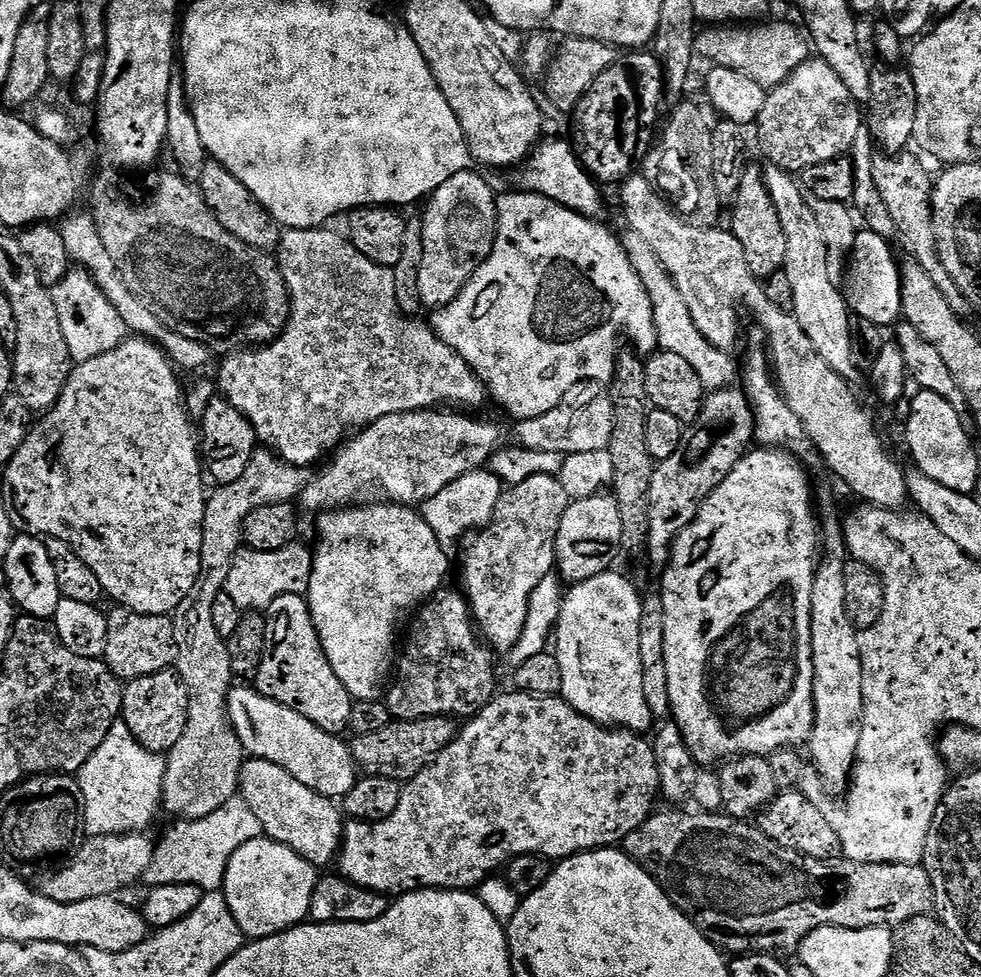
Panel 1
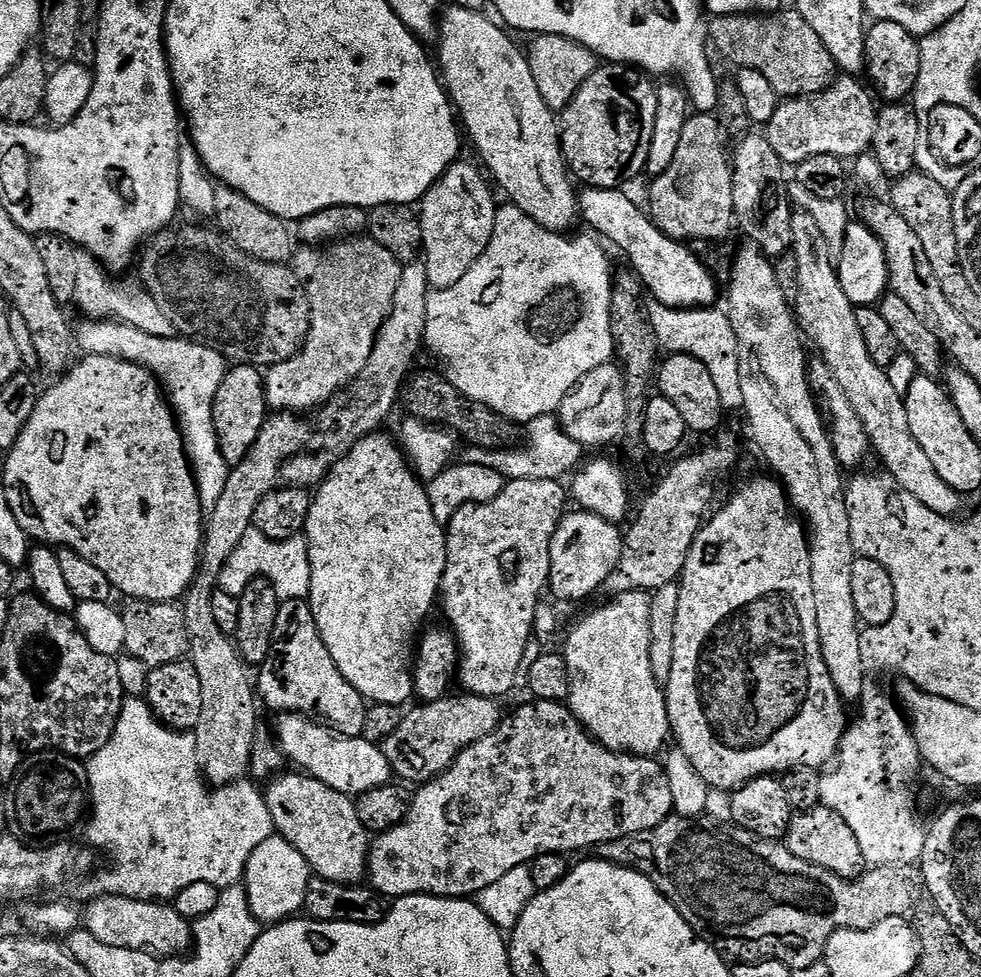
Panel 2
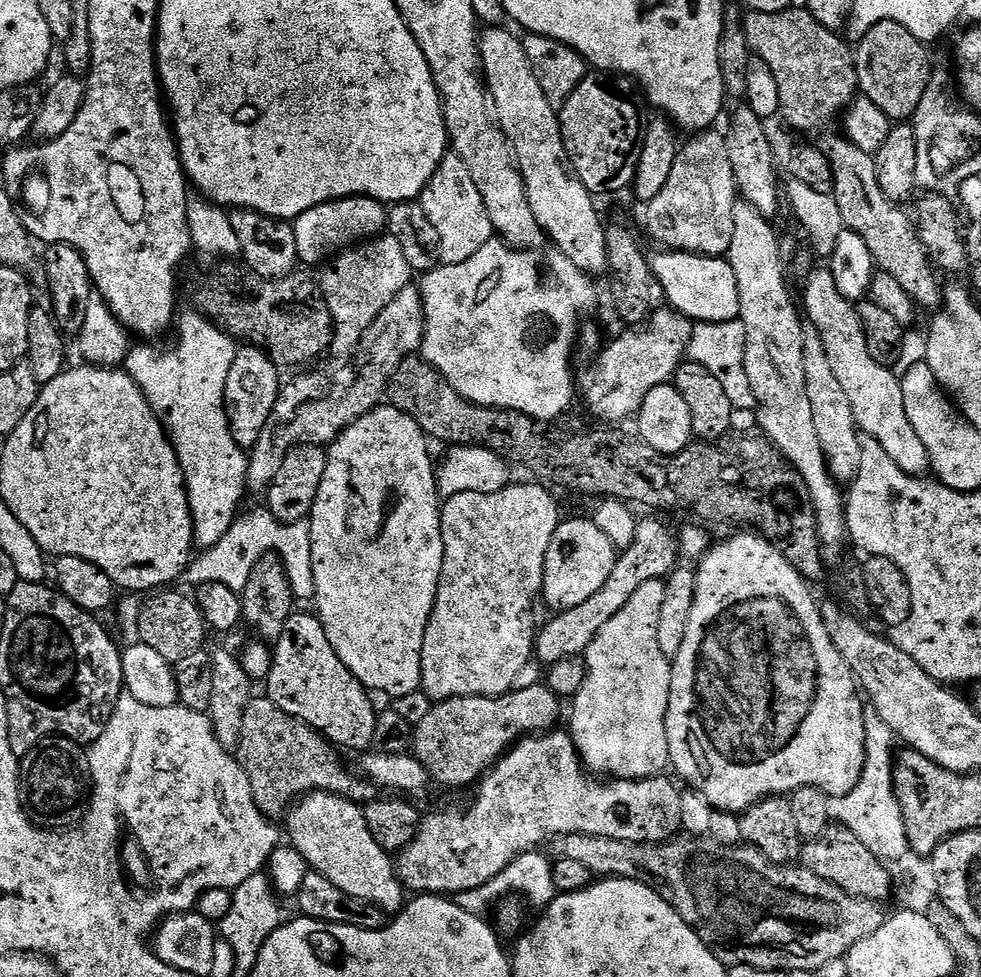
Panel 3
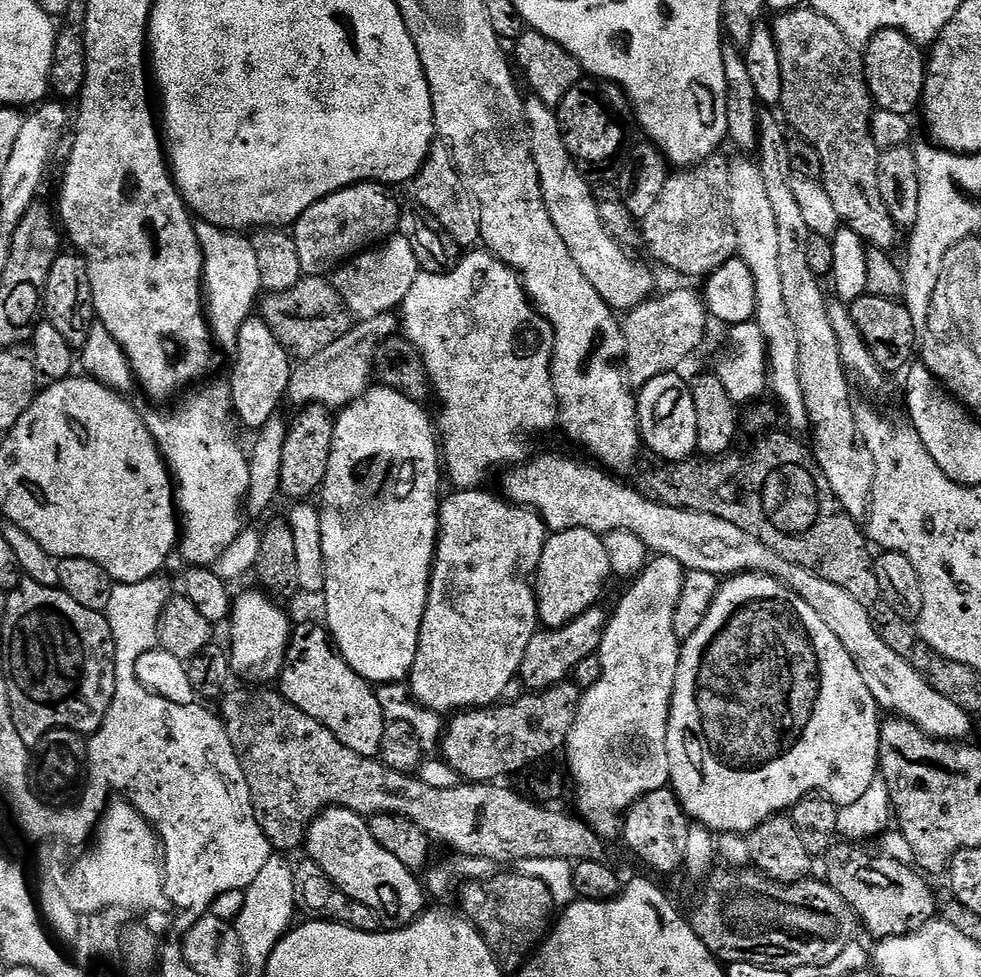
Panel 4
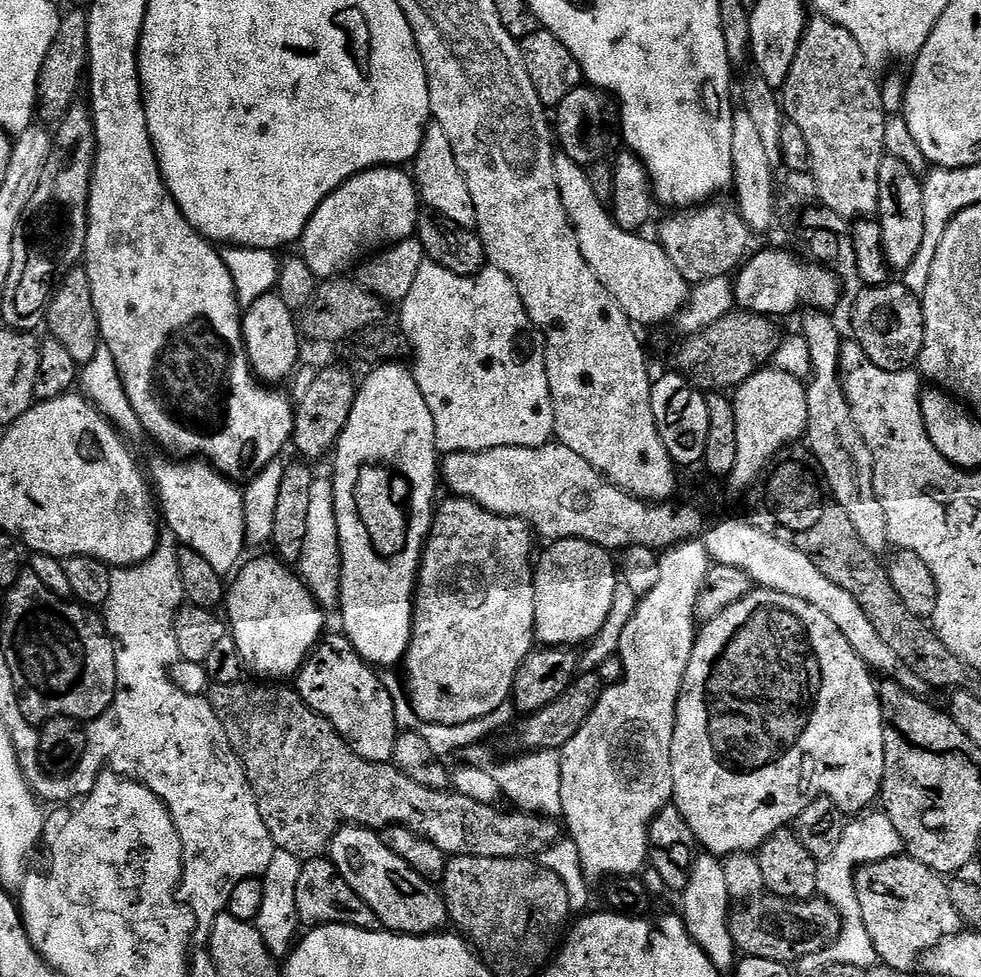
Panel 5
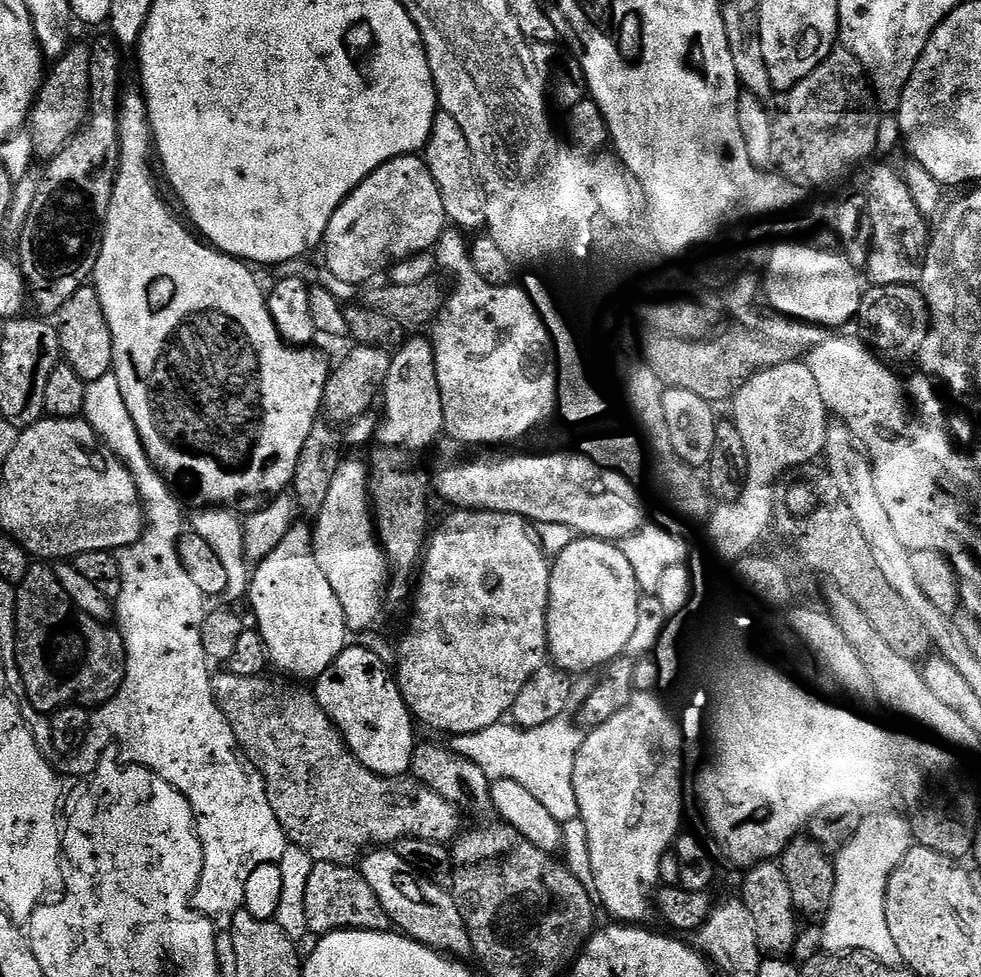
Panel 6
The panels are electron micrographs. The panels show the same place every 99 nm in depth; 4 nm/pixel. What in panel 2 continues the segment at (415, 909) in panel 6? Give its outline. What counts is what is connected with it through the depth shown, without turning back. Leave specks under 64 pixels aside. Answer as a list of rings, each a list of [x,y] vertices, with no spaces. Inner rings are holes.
[[[307,774],[284,775],[277,775],[264,792],[264,801],[268,804],[272,815],[273,829],[281,838],[288,840],[290,846],[294,846],[294,850],[302,854],[302,858],[306,858],[308,867],[319,879],[339,884],[360,884],[368,870],[370,833],[364,829],[362,822],[358,822],[358,810],[353,797],[343,796],[340,792],[330,790],[330,786],[318,782],[313,776]]]

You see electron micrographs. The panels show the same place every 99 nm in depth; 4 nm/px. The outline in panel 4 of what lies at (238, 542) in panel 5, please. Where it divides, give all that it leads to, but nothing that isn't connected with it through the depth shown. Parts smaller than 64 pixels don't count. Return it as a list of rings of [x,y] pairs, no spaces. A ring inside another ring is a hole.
[[[227,383],[214,384],[197,396],[186,396],[173,412],[149,415],[148,429],[174,481],[180,522],[178,556],[185,560],[185,565],[212,568],[234,538],[238,538],[245,523],[250,486],[249,457],[232,433],[234,413]]]

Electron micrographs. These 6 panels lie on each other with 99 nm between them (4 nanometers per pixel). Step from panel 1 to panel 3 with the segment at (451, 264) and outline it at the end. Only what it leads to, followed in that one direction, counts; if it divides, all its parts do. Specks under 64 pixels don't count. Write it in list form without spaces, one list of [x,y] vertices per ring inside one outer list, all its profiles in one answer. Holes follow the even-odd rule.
[[[445,155],[420,193],[418,202],[422,210],[426,210],[426,218],[430,218],[434,230],[438,230],[440,258],[444,264],[461,264],[466,258],[474,258],[474,254],[494,238],[486,202],[482,202],[482,194],[478,194],[478,186],[474,186],[474,177],[466,170],[466,162],[462,162],[460,156]]]

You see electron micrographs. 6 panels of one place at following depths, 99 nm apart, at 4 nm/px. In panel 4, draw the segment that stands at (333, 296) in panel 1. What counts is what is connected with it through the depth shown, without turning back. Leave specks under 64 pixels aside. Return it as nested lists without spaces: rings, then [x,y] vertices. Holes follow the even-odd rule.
[[[393,234],[379,246],[369,247],[359,256],[341,264],[331,277],[331,282],[344,301],[345,308],[357,321],[361,321],[399,309],[414,286],[414,278],[418,278],[420,273],[418,258],[414,258],[410,242],[406,242],[402,235]]]

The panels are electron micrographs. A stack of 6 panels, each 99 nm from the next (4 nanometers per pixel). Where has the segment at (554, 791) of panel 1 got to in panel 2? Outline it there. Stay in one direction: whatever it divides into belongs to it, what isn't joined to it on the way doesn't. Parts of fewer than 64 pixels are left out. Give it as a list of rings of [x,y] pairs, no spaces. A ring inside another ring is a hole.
[[[537,699],[532,704],[524,704],[517,710],[513,716],[505,715],[500,721],[500,725],[495,728],[490,734],[486,734],[486,738],[482,738],[478,742],[474,742],[470,747],[462,752],[446,771],[441,776],[436,776],[433,780],[427,781],[415,789],[412,805],[406,814],[406,818],[401,824],[390,829],[388,832],[381,832],[371,841],[368,850],[368,870],[366,873],[367,879],[370,881],[371,887],[375,888],[382,896],[389,898],[399,898],[402,896],[446,896],[449,898],[474,898],[479,892],[486,890],[488,886],[493,886],[494,882],[498,882],[500,878],[509,874],[510,870],[515,867],[522,867],[524,865],[531,865],[533,860],[538,859],[542,854],[550,854],[551,852],[559,852],[561,854],[573,854],[572,852],[580,852],[583,848],[592,848],[592,850],[599,849],[602,844],[609,844],[618,838],[626,838],[630,834],[642,834],[642,830],[654,830],[654,826],[658,826],[662,822],[666,822],[668,816],[673,815],[674,799],[670,792],[670,782],[667,781],[667,774],[665,772],[665,765],[659,759],[650,756],[631,756],[628,752],[615,752],[606,746],[602,746],[593,738],[589,732],[585,732],[583,726],[580,724],[580,719],[572,713],[571,708],[567,703],[560,703],[558,701],[546,701]]]

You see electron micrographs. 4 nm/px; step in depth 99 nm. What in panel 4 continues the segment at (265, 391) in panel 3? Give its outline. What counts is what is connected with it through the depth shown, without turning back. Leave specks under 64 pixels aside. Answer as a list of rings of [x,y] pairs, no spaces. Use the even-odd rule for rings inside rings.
[[[251,316],[243,324],[236,339],[234,355],[236,355],[234,370],[232,378],[228,380],[233,413],[238,420],[240,416],[246,427],[256,432],[261,430],[271,415],[279,411],[280,400],[283,401],[287,395],[294,366],[288,352],[273,334],[272,328],[260,316]]]

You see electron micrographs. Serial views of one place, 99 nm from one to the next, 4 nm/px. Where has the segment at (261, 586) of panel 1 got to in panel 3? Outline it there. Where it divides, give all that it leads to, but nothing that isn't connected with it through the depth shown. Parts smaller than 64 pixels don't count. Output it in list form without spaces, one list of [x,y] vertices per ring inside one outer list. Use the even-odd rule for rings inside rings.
[[[267,506],[252,508],[241,511],[236,517],[236,521],[226,530],[226,534],[219,542],[214,542],[214,546],[203,549],[190,563],[188,569],[183,574],[185,581],[189,580],[192,586],[199,586],[206,582],[222,582],[222,586],[230,586],[230,590],[241,593],[246,586],[247,576],[253,570],[254,564],[258,562],[264,552],[276,552],[280,556],[281,562],[285,564],[286,574],[289,576],[290,586],[297,601],[311,601],[316,594],[314,586],[314,558],[310,558],[310,526],[308,520],[299,520],[293,524],[281,524],[274,518],[274,514]]]

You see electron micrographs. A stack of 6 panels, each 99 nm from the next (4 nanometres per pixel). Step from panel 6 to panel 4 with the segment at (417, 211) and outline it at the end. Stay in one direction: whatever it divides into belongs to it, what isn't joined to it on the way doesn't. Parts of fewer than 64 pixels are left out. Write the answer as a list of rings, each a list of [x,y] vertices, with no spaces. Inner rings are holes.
[[[375,182],[354,184],[341,192],[332,192],[325,200],[307,208],[294,225],[298,262],[302,262],[304,276],[327,277],[369,246],[379,245],[393,235],[402,208],[388,192],[391,191],[385,185]]]

